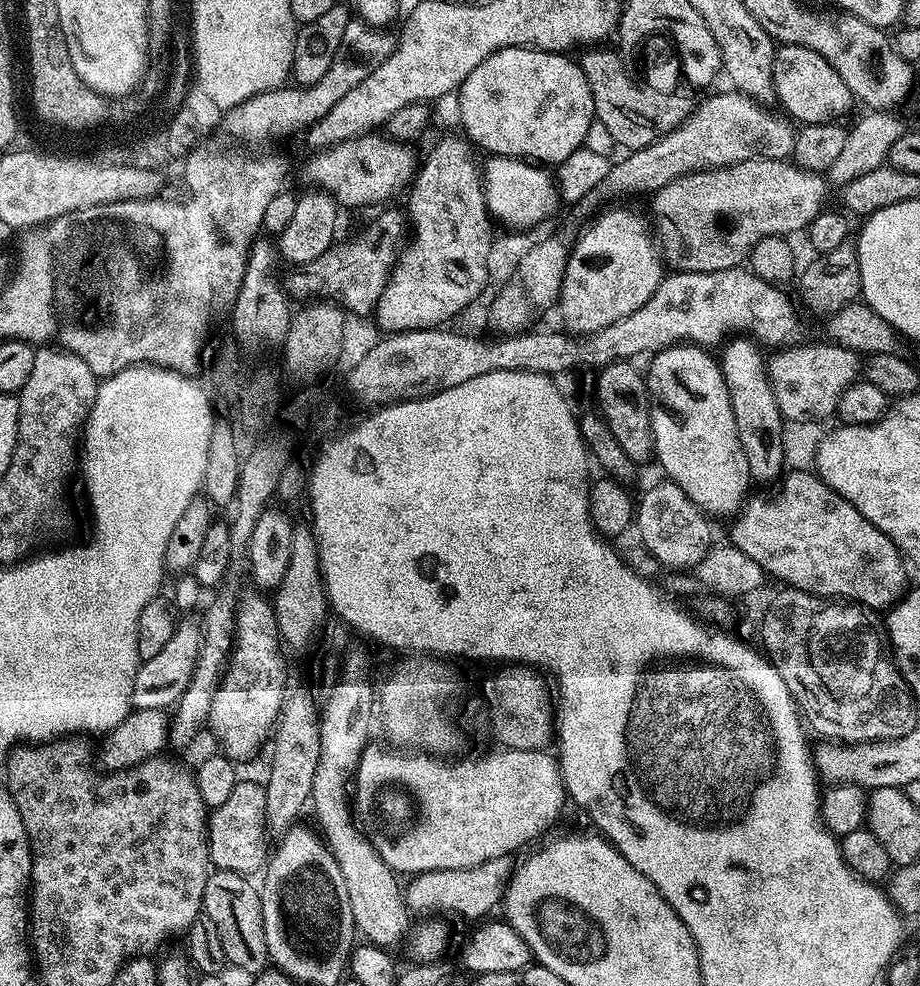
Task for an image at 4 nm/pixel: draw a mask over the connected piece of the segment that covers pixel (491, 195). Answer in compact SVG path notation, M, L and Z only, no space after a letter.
M489 155L487 159L482 164L484 201L497 221L500 219L506 224L513 224L511 227L516 230L529 230L555 213L558 190L553 177L549 173L547 176L543 167L511 156Z

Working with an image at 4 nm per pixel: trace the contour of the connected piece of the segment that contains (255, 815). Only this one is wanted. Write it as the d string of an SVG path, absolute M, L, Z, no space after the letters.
M237 779L234 790L222 806L211 809L207 817L209 858L221 872L238 872L251 877L265 867L270 856L270 837L266 826L266 794L263 783Z

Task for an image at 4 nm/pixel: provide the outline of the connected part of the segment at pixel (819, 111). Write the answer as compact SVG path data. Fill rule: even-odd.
M782 44L777 47L772 67L772 91L775 99L780 99L779 107L801 125L839 121L840 115L854 104L846 82L838 78L838 70L834 70L834 66L830 66L822 54L806 50L806 46Z

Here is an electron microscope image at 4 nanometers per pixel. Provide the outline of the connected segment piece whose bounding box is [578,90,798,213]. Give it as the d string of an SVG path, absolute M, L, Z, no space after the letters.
M735 90L727 91L706 97L700 105L697 103L692 113L662 139L645 148L629 151L625 155L628 157L617 164L615 161L601 184L580 200L579 209L595 213L603 200L612 200L615 196L632 196L635 192L656 194L671 180L691 172L729 168L747 160L789 159L795 150L798 133L793 121L779 111L771 112L768 106L751 96Z

